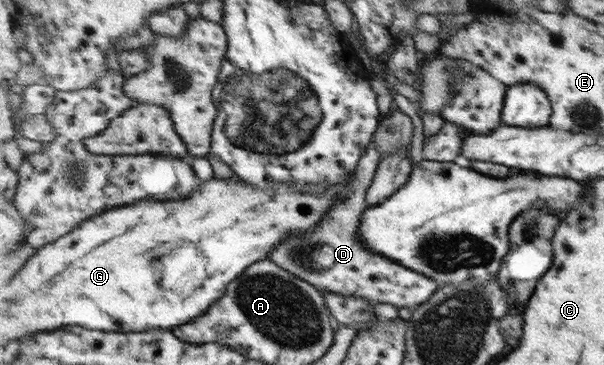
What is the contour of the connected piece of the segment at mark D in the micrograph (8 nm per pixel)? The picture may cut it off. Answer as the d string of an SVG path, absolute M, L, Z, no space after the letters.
M374 138L369 149L358 163L351 184L342 191L340 199L329 210L323 221L312 230L302 234L293 234L275 248L268 259L278 266L291 271L306 282L311 282L322 291L340 293L346 296L358 295L376 303L390 303L396 307L415 308L428 302L439 289L433 278L412 270L410 267L394 262L365 246L361 242L361 218L370 207L368 190L378 170L382 154Z

